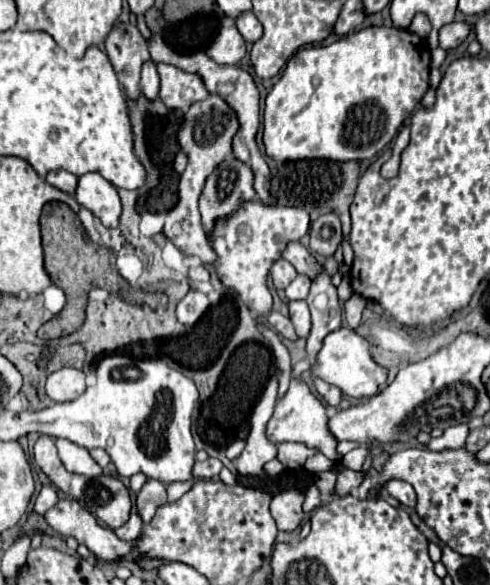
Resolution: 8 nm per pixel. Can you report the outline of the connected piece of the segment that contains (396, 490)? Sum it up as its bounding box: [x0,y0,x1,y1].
[385,480,417,508]

